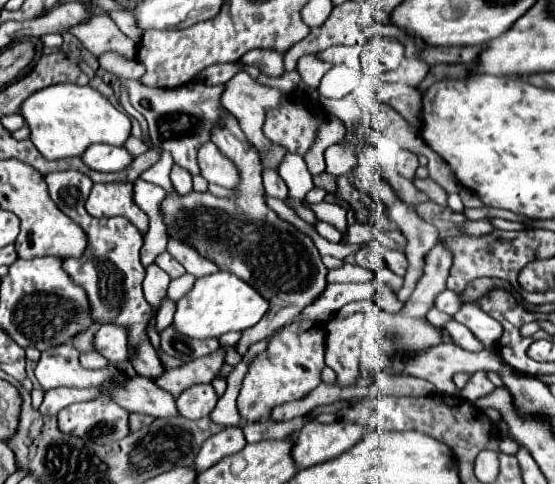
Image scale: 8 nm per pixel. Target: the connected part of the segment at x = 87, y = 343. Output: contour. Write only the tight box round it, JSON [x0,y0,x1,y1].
[71,328,95,352]

